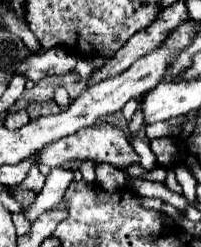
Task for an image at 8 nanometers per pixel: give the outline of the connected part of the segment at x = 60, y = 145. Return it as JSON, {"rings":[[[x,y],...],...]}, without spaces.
{"rings":[[[99,123],[93,127],[85,127],[85,129],[77,131],[77,135],[69,135],[65,139],[49,143],[47,147],[43,147],[37,153],[37,163],[45,163],[49,167],[61,167],[67,161],[85,161],[85,159],[93,159],[95,163],[109,163],[117,169],[125,169],[133,163],[139,163],[139,155],[135,153],[125,131],[111,123]]]}

